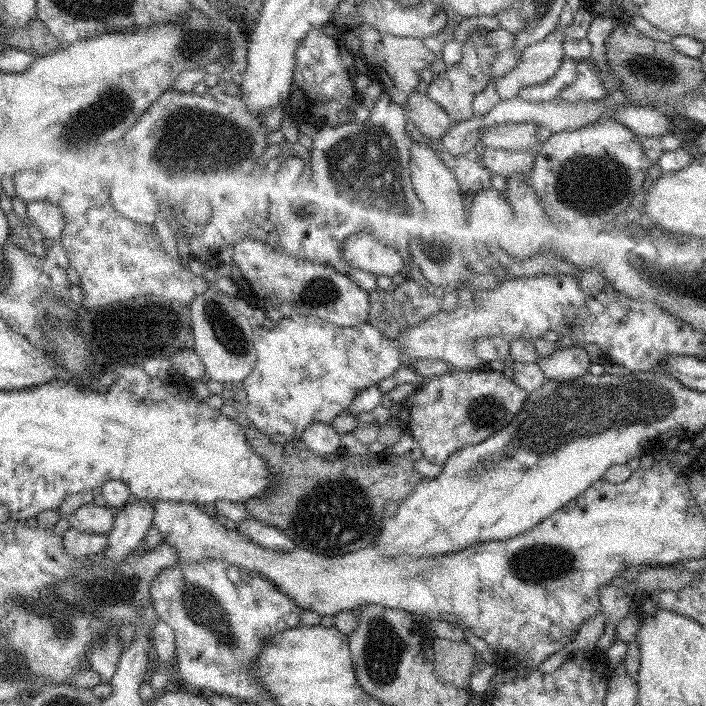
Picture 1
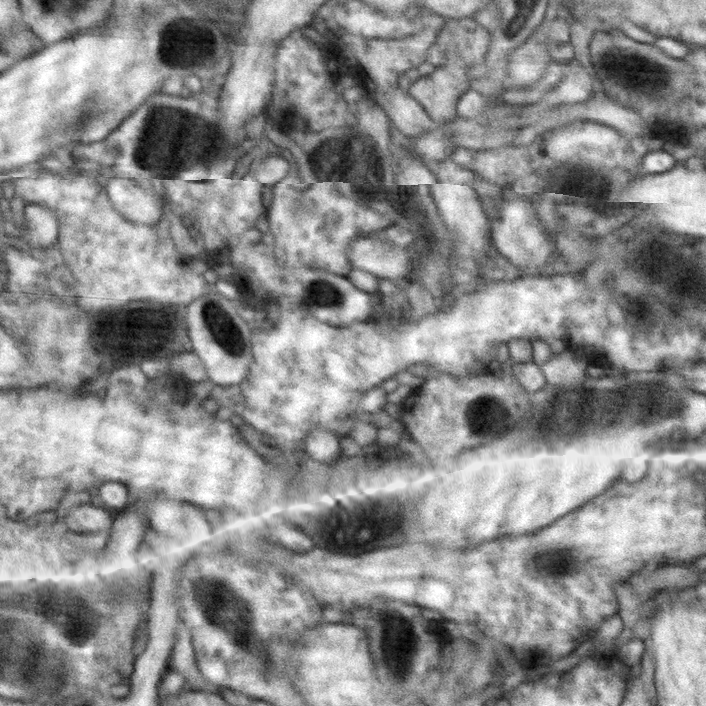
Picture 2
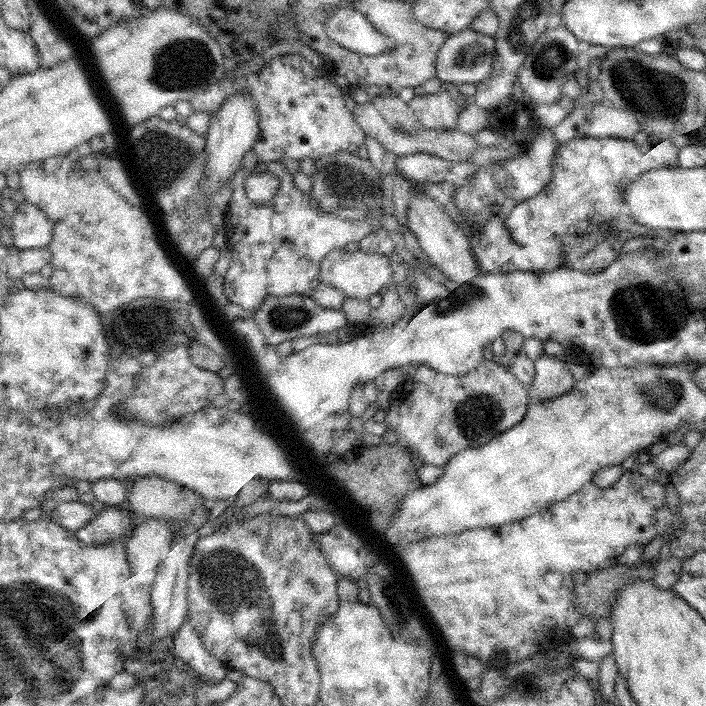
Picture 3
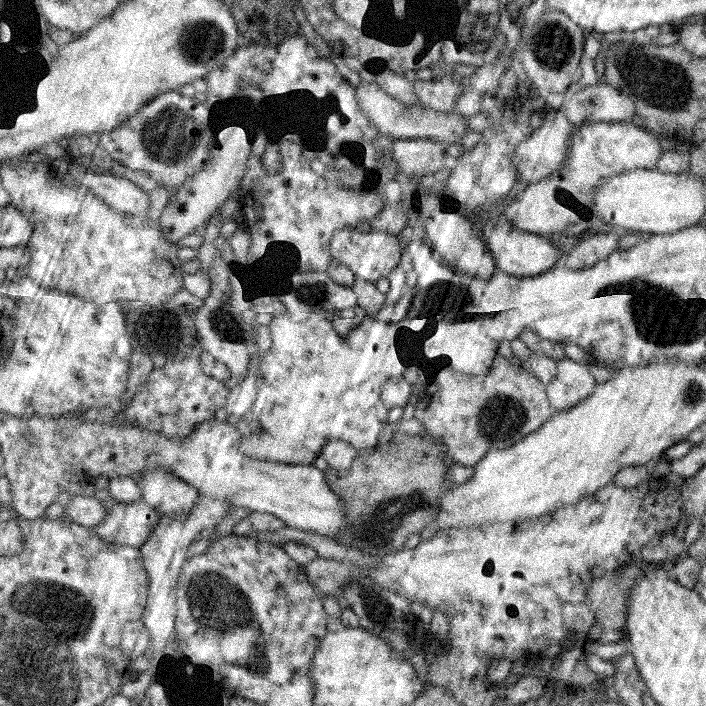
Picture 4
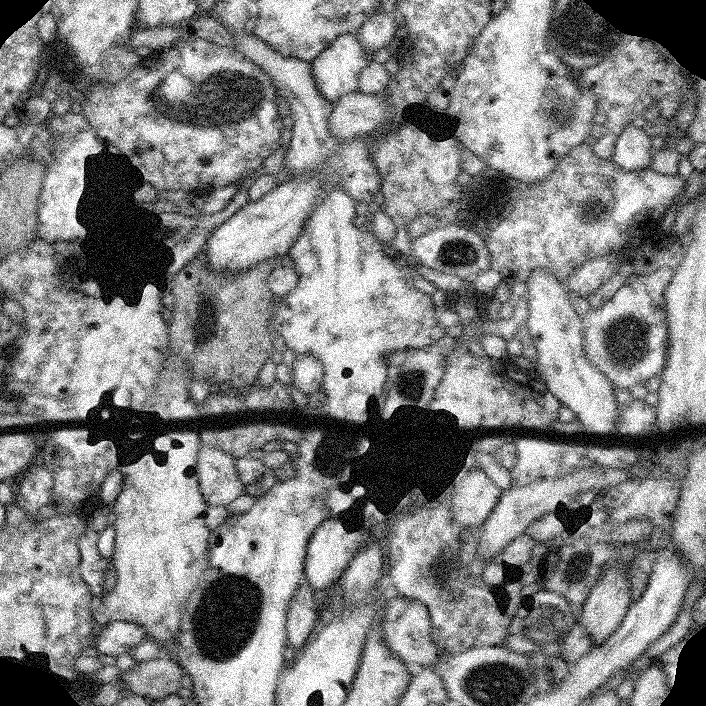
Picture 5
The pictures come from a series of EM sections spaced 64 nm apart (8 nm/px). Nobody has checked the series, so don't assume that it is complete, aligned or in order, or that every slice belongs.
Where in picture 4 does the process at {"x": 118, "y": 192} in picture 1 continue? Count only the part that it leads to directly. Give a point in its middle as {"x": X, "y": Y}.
{"x": 123, "y": 195}

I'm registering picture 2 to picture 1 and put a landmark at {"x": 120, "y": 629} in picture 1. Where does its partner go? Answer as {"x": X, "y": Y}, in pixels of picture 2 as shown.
{"x": 137, "y": 627}

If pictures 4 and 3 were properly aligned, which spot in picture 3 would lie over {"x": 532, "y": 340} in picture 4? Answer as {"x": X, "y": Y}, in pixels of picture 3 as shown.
{"x": 514, "y": 337}

